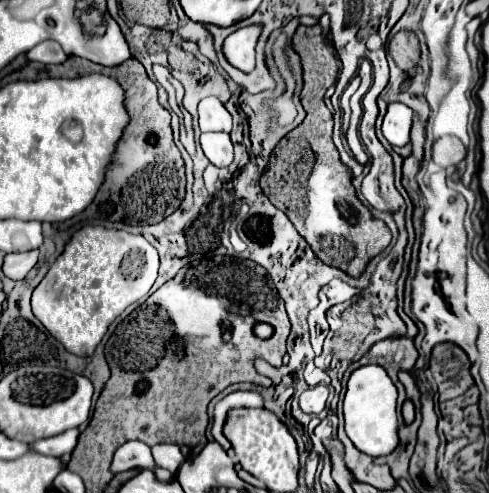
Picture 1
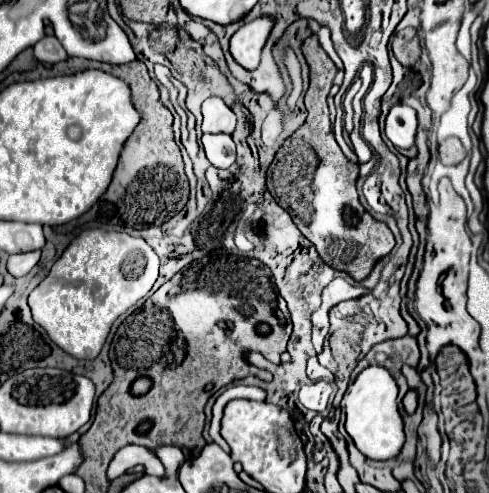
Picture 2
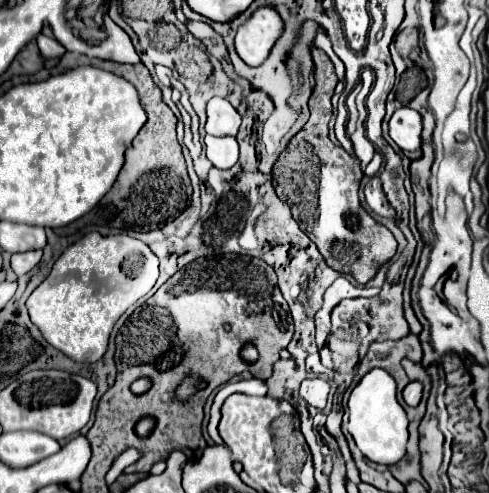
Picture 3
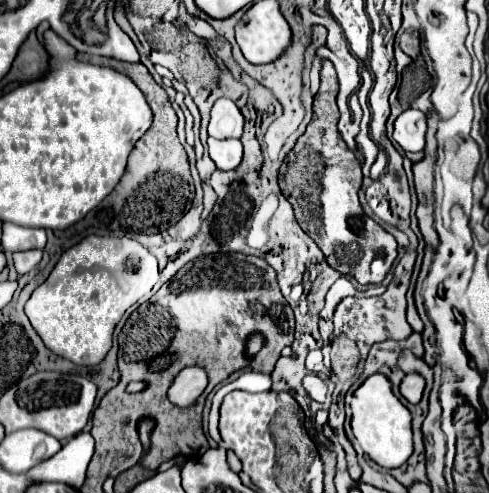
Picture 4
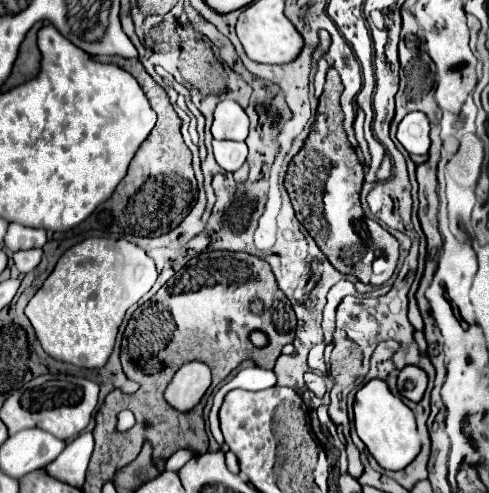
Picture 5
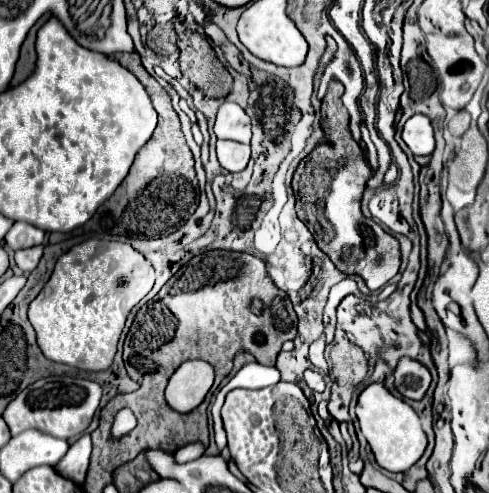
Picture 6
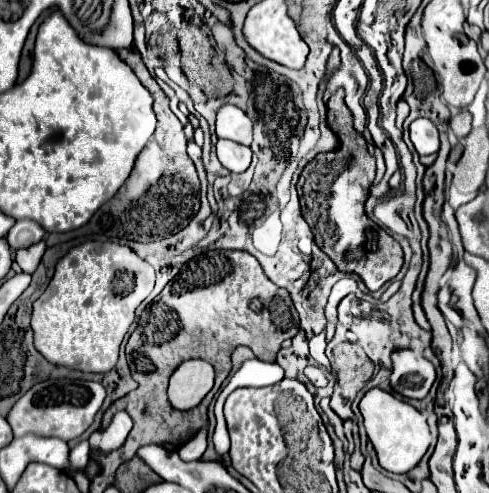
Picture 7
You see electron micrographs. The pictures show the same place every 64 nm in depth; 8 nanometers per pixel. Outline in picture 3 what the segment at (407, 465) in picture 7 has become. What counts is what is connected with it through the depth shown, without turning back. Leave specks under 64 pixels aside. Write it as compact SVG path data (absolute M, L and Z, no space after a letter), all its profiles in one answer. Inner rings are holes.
M374 368L366 372L354 386L348 398L348 432L352 434L358 450L372 462L396 464L406 454L408 442L408 418L404 408L396 400L396 382L382 370Z

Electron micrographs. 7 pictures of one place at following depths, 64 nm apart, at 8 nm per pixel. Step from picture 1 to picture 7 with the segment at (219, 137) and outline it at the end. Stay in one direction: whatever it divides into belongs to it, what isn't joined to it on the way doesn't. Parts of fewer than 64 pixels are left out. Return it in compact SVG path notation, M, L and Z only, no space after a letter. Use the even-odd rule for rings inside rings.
M218 140L216 144L218 160L230 172L244 172L250 166L252 150L244 144L236 144L232 140Z

